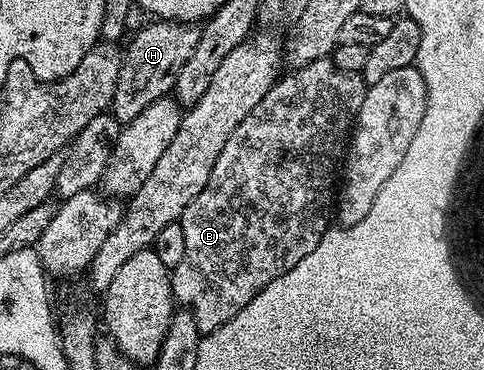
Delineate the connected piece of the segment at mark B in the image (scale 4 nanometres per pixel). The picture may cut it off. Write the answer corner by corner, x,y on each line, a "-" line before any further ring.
330,59
309,61
307,65
302,65
299,69
287,72
287,74
287,77
282,75
275,80
274,84
270,86
268,95
264,95
264,99
260,103
256,103
254,111
241,121
236,127
236,131
232,131
228,143
224,143
224,151
220,151
220,155
216,159
216,167
212,167
212,175
204,187
204,191
200,191
200,195
196,195
196,199
192,199
192,203
188,203
182,216
181,223
184,227
185,240
184,256
170,273
170,286
174,292
175,302
190,310
192,319
196,319
198,332
203,335
216,331
216,327
224,327
224,323
228,323
228,319
235,317
248,303
252,303
252,299
256,299
256,295
260,295
260,291
264,291
264,287
268,287
268,283
272,283
272,279
280,279
280,275
292,271
292,267
296,267
296,263
300,263
300,259
304,259
304,255
312,255
316,243
320,243
320,239
332,225
330,213
332,217
332,210
336,205
336,182
340,177
340,158
343,156
344,146
351,136
352,126
359,116
357,113
361,111
362,104
366,101
368,86
359,74
340,71

